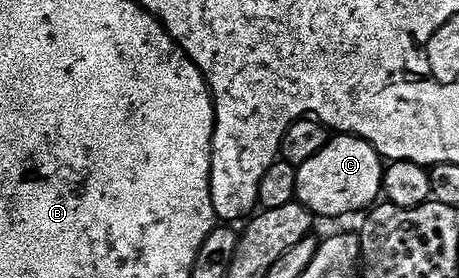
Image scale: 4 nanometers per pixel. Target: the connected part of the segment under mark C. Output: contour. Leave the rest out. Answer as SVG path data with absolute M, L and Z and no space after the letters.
M334 133L315 156L303 160L297 167L296 201L302 202L310 214L322 214L325 218L364 211L378 201L382 169L383 159L370 142L353 134Z

